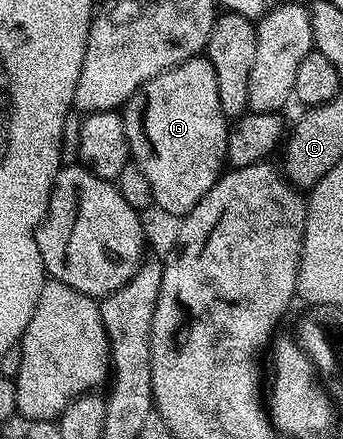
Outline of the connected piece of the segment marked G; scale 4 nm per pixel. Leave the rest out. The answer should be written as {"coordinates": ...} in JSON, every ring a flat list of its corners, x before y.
{"coordinates":[[204,55,194,56,151,78,124,105,123,115,129,139,129,155,132,163,137,164,143,174,147,174,147,182,151,182,154,205,184,217,200,202,203,194,215,186,227,164,225,155,231,124,219,106,219,90,211,62]]}

